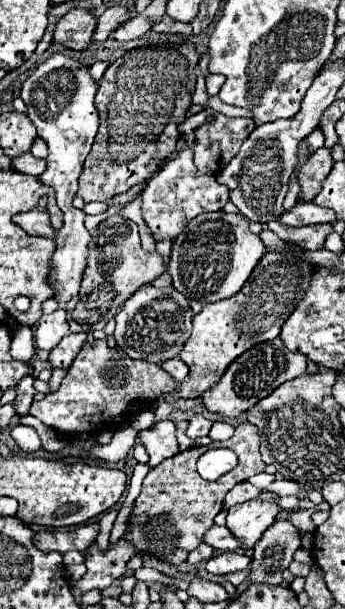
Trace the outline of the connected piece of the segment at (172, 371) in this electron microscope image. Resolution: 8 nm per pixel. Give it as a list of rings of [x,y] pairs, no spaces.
[[[177,357],[165,361],[161,367],[163,367],[171,377],[175,377],[177,381],[183,381],[183,377],[187,377],[187,367],[185,367],[183,361],[179,361]]]

